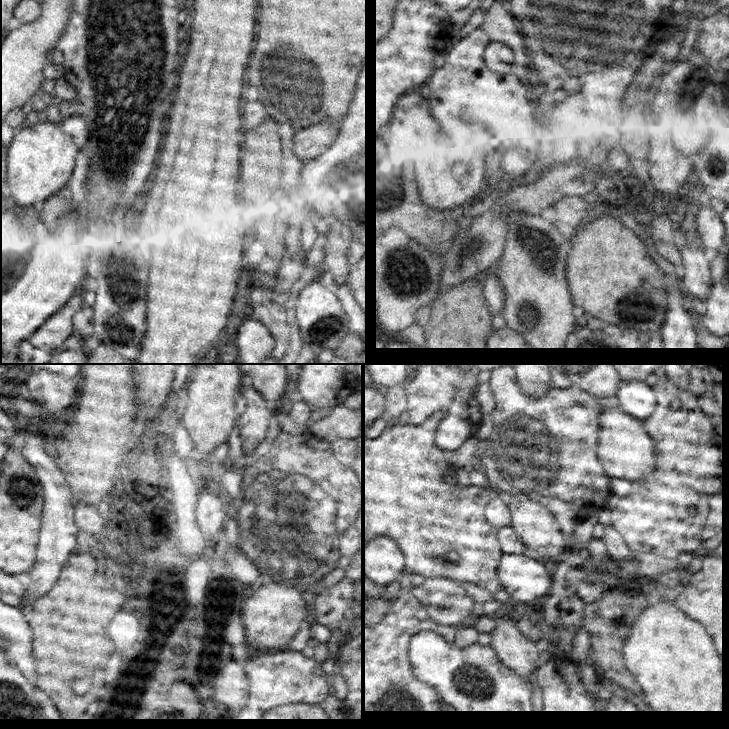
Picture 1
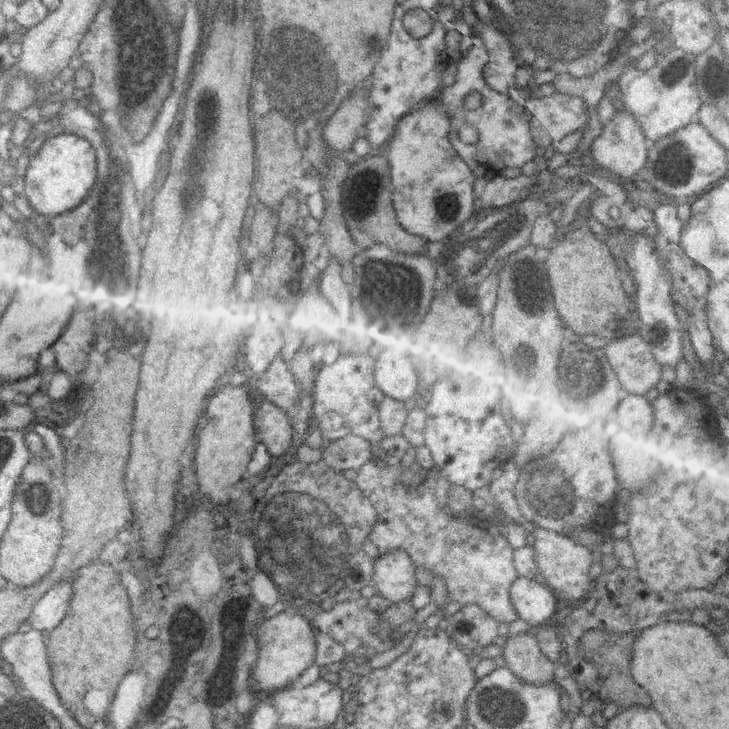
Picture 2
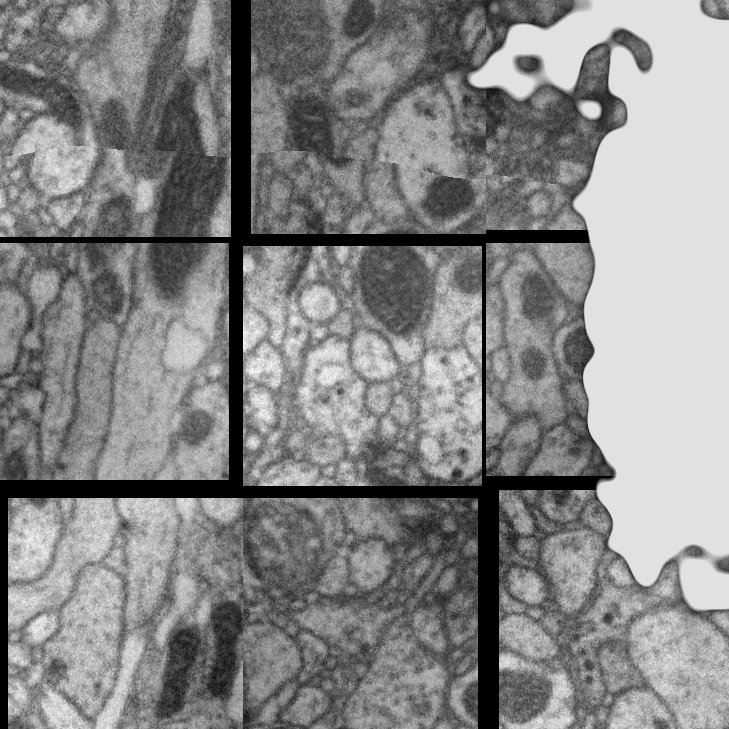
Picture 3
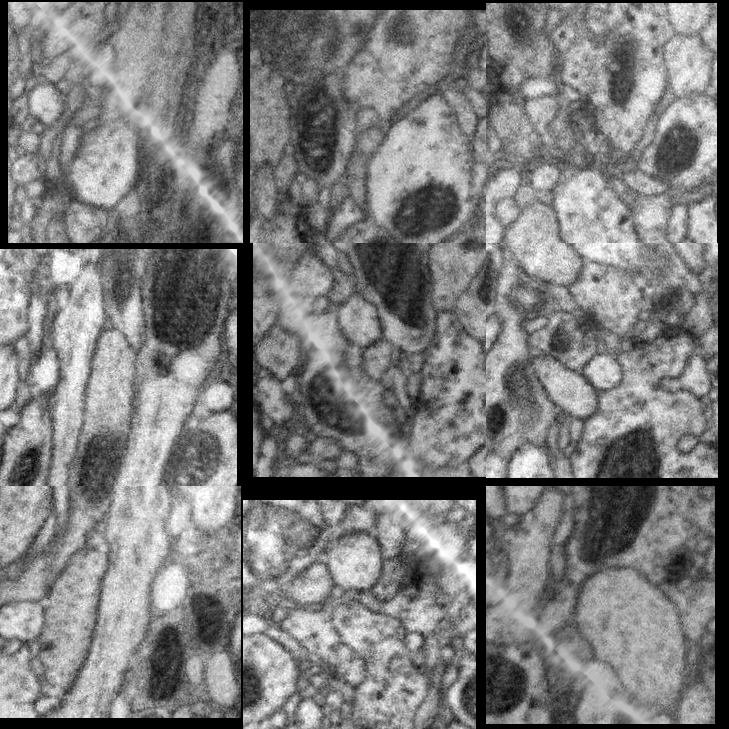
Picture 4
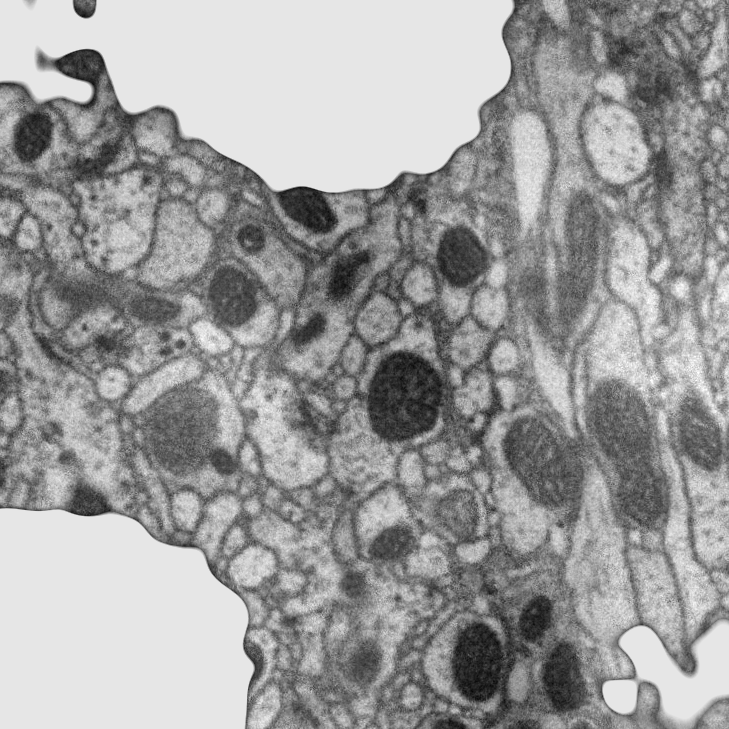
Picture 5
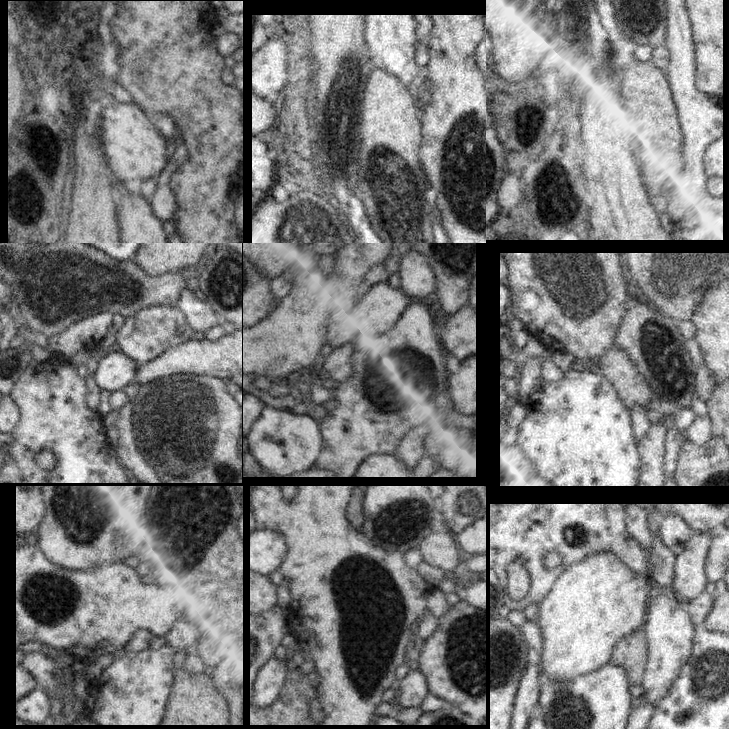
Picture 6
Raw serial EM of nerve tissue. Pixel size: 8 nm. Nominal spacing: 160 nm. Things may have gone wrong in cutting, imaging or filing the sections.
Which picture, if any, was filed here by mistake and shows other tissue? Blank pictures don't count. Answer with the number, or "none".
none

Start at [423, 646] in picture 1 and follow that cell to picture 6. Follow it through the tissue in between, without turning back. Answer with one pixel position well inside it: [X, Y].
[703, 704]

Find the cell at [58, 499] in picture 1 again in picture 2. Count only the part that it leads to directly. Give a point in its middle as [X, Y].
[48, 614]

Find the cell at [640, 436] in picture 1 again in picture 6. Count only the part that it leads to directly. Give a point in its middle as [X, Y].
[290, 339]

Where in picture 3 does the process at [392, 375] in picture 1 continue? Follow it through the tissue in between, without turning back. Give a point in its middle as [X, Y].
[372, 357]

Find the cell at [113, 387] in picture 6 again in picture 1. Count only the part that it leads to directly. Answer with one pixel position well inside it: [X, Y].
[635, 397]

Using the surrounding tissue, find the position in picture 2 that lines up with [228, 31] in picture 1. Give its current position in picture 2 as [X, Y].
[241, 40]

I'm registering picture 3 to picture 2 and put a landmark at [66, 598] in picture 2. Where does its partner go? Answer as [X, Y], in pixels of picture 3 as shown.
[65, 598]

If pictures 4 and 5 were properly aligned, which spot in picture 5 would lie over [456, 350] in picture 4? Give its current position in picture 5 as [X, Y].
[275, 368]

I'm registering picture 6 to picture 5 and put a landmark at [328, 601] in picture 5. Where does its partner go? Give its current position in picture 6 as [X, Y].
[328, 590]

